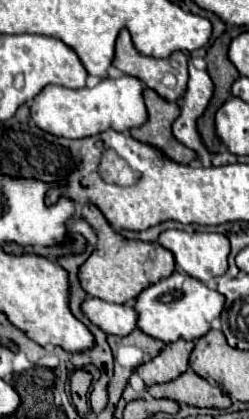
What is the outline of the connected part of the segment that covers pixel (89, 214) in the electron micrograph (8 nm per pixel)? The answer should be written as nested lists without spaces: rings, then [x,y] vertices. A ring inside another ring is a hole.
[[[84,203],[80,215],[98,233],[98,249],[80,267],[80,273],[78,273],[82,287],[90,297],[98,297],[108,303],[136,301],[140,291],[144,291],[152,283],[158,283],[160,279],[166,279],[168,275],[172,275],[176,261],[174,261],[172,251],[168,251],[166,247],[160,247],[158,243],[154,245],[154,243],[146,243],[146,241],[124,239],[120,233],[116,233],[110,227],[110,223],[104,219],[102,211],[92,203]]]

